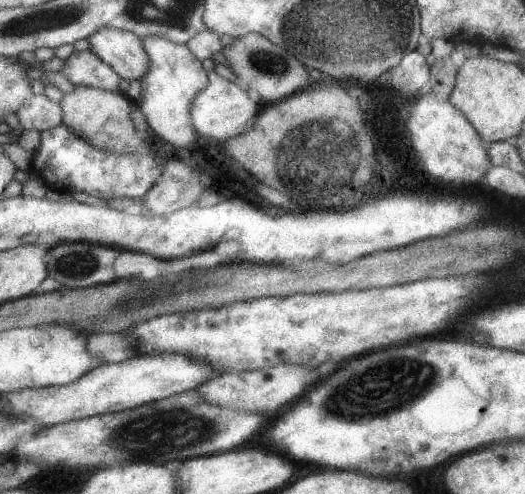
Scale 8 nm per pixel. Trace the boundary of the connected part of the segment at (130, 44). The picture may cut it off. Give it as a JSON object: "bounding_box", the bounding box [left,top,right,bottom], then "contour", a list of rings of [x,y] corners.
{"bounding_box":[87,28,148,80],"contour":[[[100,28],[87,36],[90,52],[124,80],[140,80],[148,70],[148,56],[141,38],[131,32]]]}

